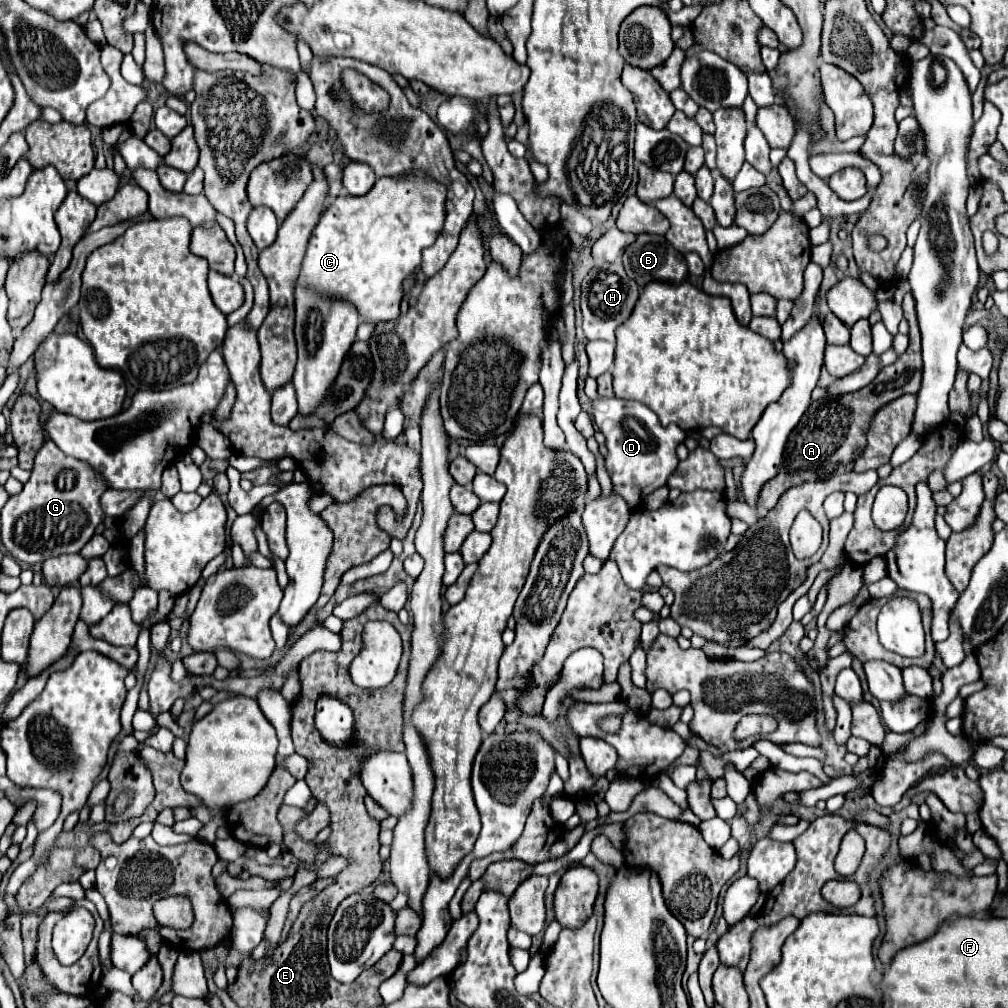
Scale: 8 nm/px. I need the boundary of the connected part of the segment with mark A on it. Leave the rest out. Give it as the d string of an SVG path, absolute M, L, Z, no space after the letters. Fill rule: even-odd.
M907 293L903 299L903 311L905 311L905 319L909 321L909 327L911 327L911 331L909 331L911 343L909 343L907 351L893 365L883 367L883 371L875 377L875 383L869 383L861 391L855 391L851 395L837 395L837 397L827 395L825 399L813 401L809 405L809 409L801 417L799 425L791 431L791 435L787 439L781 471L769 483L765 483L759 493L757 505L761 509L765 507L767 511L771 511L775 507L775 503L779 501L779 497L795 485L801 485L805 481L819 481L833 473L851 471L855 459L863 453L863 447L867 445L867 431L869 431L873 415L883 405L899 399L901 395L905 395L905 393L915 395L919 391L923 363L921 363L921 353L919 353L919 325L917 325L915 299L911 293Z

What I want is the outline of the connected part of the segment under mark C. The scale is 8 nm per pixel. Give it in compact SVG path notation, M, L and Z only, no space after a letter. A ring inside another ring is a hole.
M423 171L411 173L407 177L377 179L373 189L363 197L339 195L335 203L321 215L319 225L315 227L309 247L303 259L299 285L319 293L331 295L343 301L349 301L359 311L359 317L371 323L393 321L399 317L401 303L401 283L411 271L421 265L421 251L435 243L439 231L443 229L445 219L445 187L439 181L423 175Z

